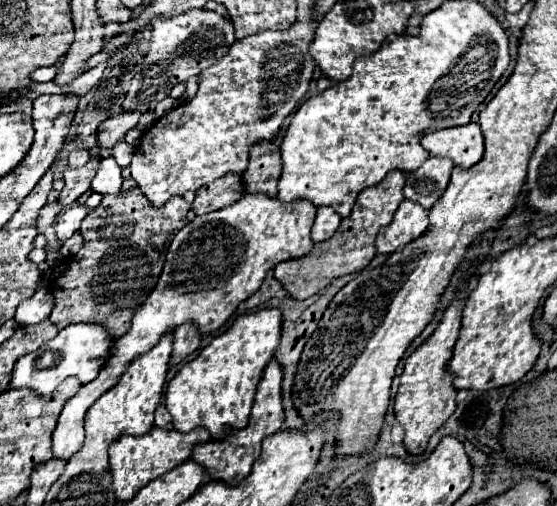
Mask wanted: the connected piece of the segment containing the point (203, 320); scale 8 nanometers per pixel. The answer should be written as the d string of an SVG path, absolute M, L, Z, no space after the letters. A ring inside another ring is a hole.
M246 192L236 204L196 216L196 220L186 224L168 248L166 264L154 292L150 292L142 308L134 314L130 330L114 342L114 358L110 358L96 380L84 384L80 392L64 404L52 436L54 456L70 460L80 450L84 442L82 418L86 410L106 390L110 390L124 368L136 356L148 352L164 332L170 332L184 322L196 322L202 336L218 330L236 310L240 300L246 300L260 288L270 268L282 260L308 254L314 244L310 240L314 216L316 208L310 200L292 200L290 204L282 204L278 198L262 196L262 192Z

